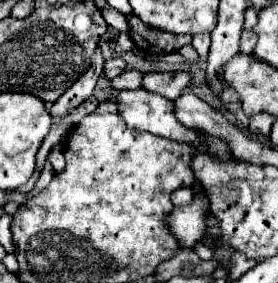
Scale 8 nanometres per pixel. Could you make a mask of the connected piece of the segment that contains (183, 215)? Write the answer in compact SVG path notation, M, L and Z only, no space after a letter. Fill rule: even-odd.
M193 196L191 206L173 208L173 212L167 218L167 224L171 226L171 232L177 236L181 246L193 246L197 240L205 236L207 210L209 210L207 198L199 198L199 196Z

